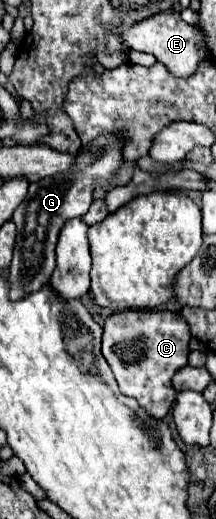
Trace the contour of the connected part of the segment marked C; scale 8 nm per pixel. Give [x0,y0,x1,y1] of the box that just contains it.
[103,310,189,420]

